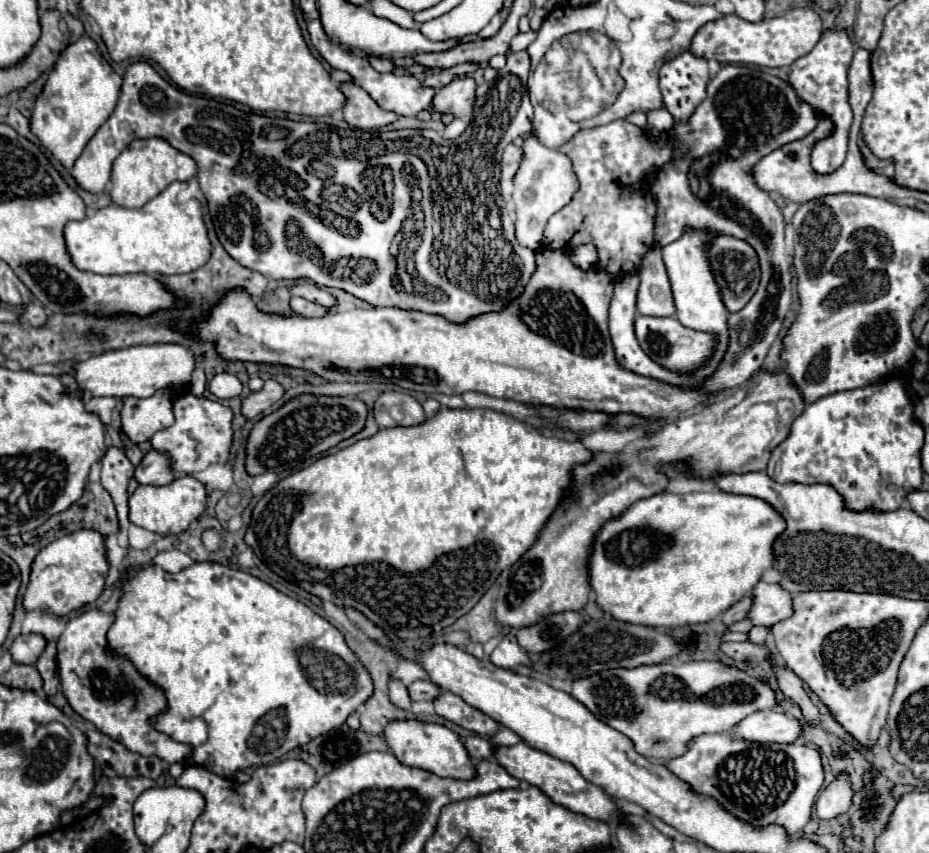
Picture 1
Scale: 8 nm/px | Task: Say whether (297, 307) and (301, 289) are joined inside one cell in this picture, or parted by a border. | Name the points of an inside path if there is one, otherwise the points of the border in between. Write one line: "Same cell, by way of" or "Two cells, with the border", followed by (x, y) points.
Two cells, with the border (292, 296), (303, 297), (304, 299), (313, 301), (314, 303), (319, 303), (320, 305), (325, 305), (326, 307), (331, 307), (334, 309)

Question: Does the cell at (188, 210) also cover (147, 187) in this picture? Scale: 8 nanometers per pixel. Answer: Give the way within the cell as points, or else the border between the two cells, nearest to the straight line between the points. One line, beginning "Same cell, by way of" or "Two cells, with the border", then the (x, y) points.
Two cells, with the border (113, 204), (127, 208), (143, 207), (150, 199), (164, 191), (170, 183), (182, 181)

